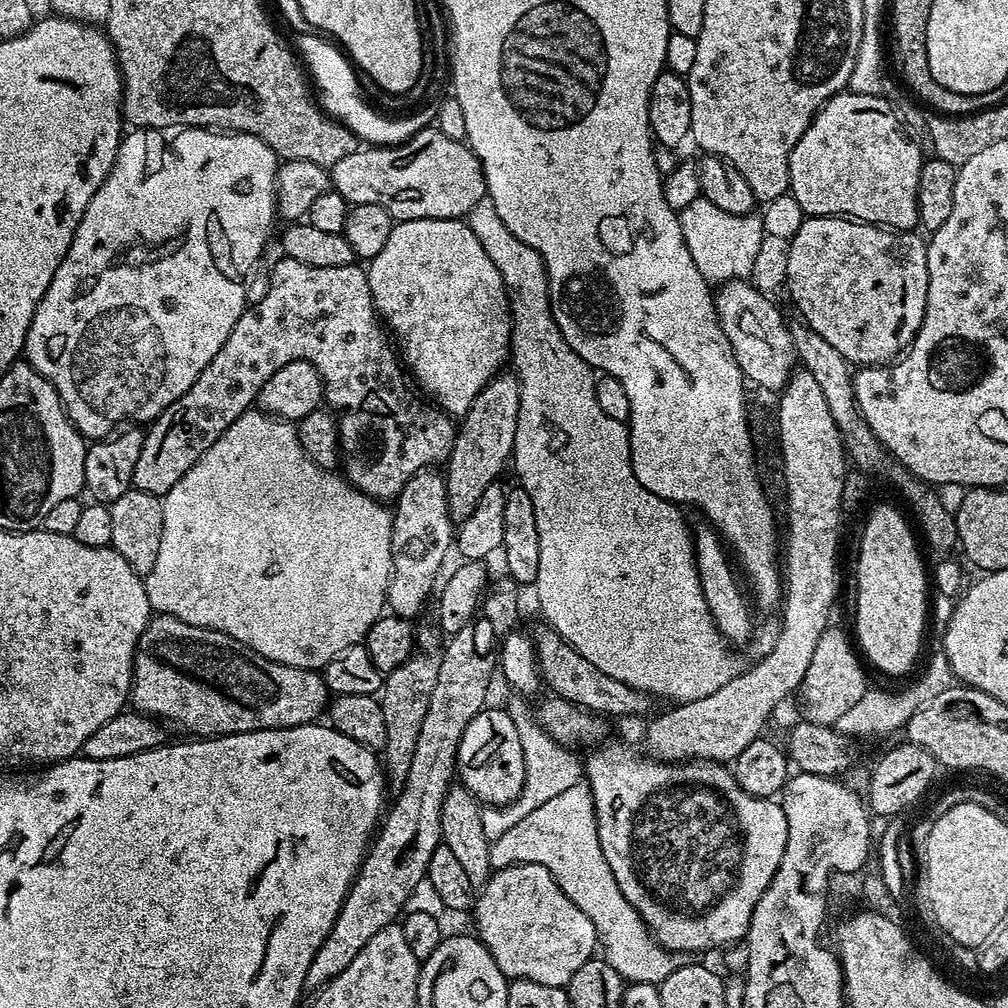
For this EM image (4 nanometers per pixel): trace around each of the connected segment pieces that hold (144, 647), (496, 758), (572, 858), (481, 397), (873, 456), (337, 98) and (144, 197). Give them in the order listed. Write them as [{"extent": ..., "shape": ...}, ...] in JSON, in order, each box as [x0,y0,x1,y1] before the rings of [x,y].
[{"extent":[131,615,330,738],"shape":[[[153,615],[146,630],[142,630],[142,638],[136,643],[132,663],[131,707],[138,713],[169,725],[177,724],[182,731],[192,732],[188,734],[196,738],[310,724],[325,715],[329,703],[330,693],[319,671],[286,666],[282,662],[262,658],[262,654],[245,648],[237,640],[218,630],[190,626],[173,616]]]},{"extent":[456,706,526,802],"shape":[[[485,706],[466,726],[458,746],[456,767],[458,780],[480,802],[516,800],[526,778],[526,762],[522,745],[518,743],[518,726],[514,726],[511,711]]]},{"extent":[489,783,678,986],"shape":[[[587,783],[569,786],[562,794],[550,798],[550,802],[542,802],[538,810],[530,810],[522,822],[510,826],[506,834],[491,841],[489,854],[493,869],[511,864],[546,866],[566,898],[594,922],[599,955],[628,984],[658,986],[678,967],[677,953],[665,948],[652,935],[638,910],[630,906],[626,894],[618,890],[618,882],[614,882],[612,867],[606,863],[602,842],[598,840],[596,806]]]},{"extent":[444,374,520,521],"shape":[[[497,374],[474,398],[470,410],[458,424],[456,441],[446,461],[444,485],[448,491],[448,513],[453,521],[470,518],[474,506],[482,498],[486,486],[501,479],[504,463],[509,463],[520,409],[520,382],[515,375]]]},{"extent":[788,318,957,548],"shape":[[[796,318],[788,325],[797,361],[802,365],[803,371],[809,372],[814,377],[818,386],[822,386],[822,394],[826,394],[826,406],[830,406],[830,414],[840,431],[840,437],[844,440],[844,451],[851,463],[859,471],[867,474],[881,472],[884,476],[889,476],[894,483],[900,487],[900,492],[912,503],[912,508],[916,511],[916,516],[920,519],[920,528],[924,531],[924,536],[936,548],[957,547],[956,539],[956,517],[951,507],[947,508],[933,489],[924,481],[916,479],[911,472],[907,472],[904,465],[896,463],[891,456],[885,453],[884,447],[878,442],[878,438],[870,430],[870,426],[862,418],[862,414],[856,405],[856,395],[852,390],[854,379],[853,369],[848,360],[822,334],[818,334],[811,326],[803,320]]]},{"extent":[298,34,437,146],"shape":[[[304,34],[299,40],[298,52],[302,57],[303,67],[318,93],[319,103],[333,120],[345,124],[355,134],[357,141],[368,146],[403,144],[414,133],[421,132],[437,119],[437,109],[432,106],[418,109],[413,116],[383,116],[378,109],[364,104],[363,98],[360,97],[360,88],[356,85],[357,69],[351,59],[331,39],[320,34]]]},{"extent":[23,128,278,442],"shape":[[[132,128],[121,139],[110,174],[102,186],[98,186],[94,198],[90,198],[90,206],[86,206],[82,222],[78,222],[70,250],[66,258],[62,258],[62,266],[54,270],[54,278],[50,278],[46,294],[42,294],[42,302],[38,302],[34,310],[23,351],[27,363],[56,387],[65,412],[85,441],[95,442],[111,437],[117,429],[129,422],[144,426],[155,420],[174,402],[178,402],[178,398],[182,398],[182,394],[186,394],[194,382],[198,382],[198,374],[202,374],[202,370],[210,366],[210,358],[222,350],[222,342],[230,338],[234,322],[238,322],[246,307],[246,280],[240,277],[236,264],[252,264],[263,254],[264,243],[272,232],[272,223],[278,220],[277,167],[276,152],[270,150],[270,146],[257,136],[245,132],[233,134],[227,130],[210,128],[177,128],[165,134],[158,128]]]}]

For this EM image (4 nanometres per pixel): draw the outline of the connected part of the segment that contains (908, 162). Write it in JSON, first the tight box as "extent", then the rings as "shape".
{"extent":[788,90,922,230],"shape":[[[845,90],[830,97],[826,103],[818,109],[816,117],[806,126],[802,138],[794,146],[794,150],[788,156],[790,174],[788,175],[788,187],[791,196],[795,198],[801,207],[805,217],[810,216],[842,216],[851,218],[857,222],[883,226],[889,230],[912,230],[918,224],[918,174],[922,163],[920,148],[912,140],[904,137],[904,132],[900,129],[900,120],[892,113],[890,105],[884,101],[883,95],[871,96],[870,94],[858,94],[851,90]]]}

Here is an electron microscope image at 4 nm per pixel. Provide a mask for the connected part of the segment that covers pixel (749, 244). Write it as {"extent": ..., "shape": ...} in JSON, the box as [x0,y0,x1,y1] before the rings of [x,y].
{"extent":[678,198,765,286],"shape":[[[703,198],[690,202],[690,206],[683,208],[678,215],[690,258],[694,258],[694,266],[698,266],[702,278],[706,278],[709,285],[719,286],[750,277],[754,270],[754,258],[765,236],[759,215],[726,214],[726,210]]]}

